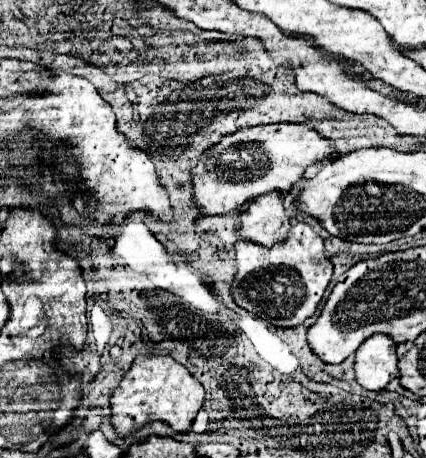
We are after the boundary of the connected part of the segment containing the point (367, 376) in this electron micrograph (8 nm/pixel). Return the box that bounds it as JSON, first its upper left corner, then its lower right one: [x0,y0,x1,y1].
[355,334,399,390]

